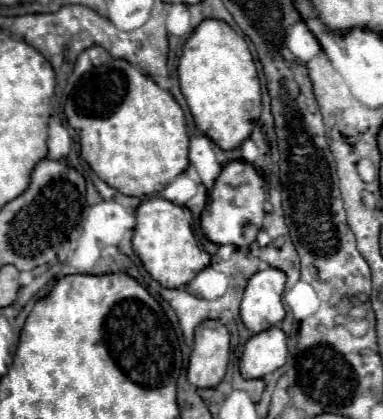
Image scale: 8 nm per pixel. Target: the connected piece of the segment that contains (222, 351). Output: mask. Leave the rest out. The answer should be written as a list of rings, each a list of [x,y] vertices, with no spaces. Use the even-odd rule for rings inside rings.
[[[204,320],[196,328],[188,364],[188,382],[196,388],[214,388],[222,382],[230,358],[230,334],[218,320]]]

